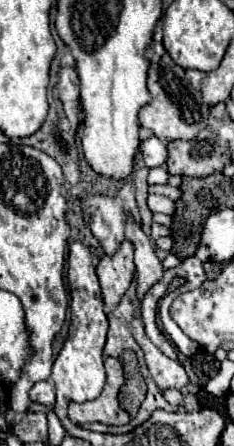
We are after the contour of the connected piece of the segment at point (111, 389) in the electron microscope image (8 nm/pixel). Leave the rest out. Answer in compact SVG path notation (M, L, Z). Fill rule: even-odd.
M106 357L104 359L108 379L104 391L98 399L86 403L70 403L68 417L76 425L84 423L104 423L104 425L126 425L130 423L130 415L118 403L120 387L124 385L124 371L120 359Z

